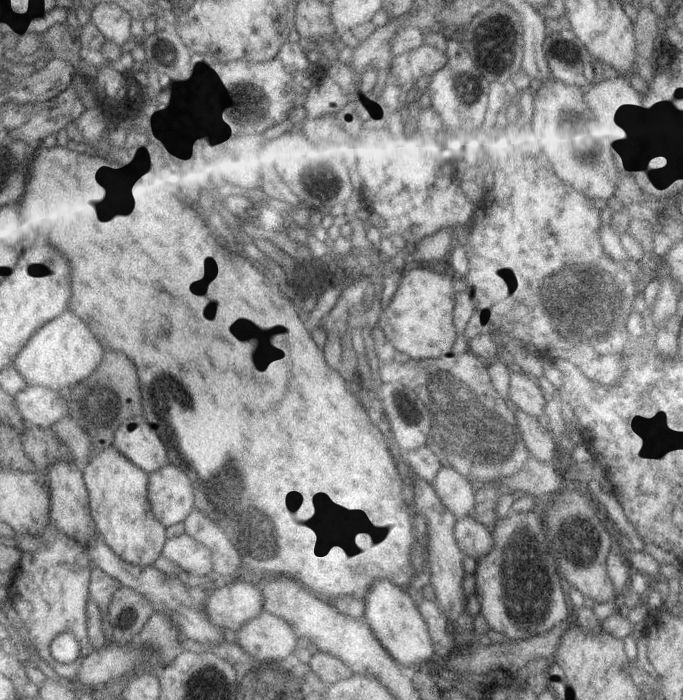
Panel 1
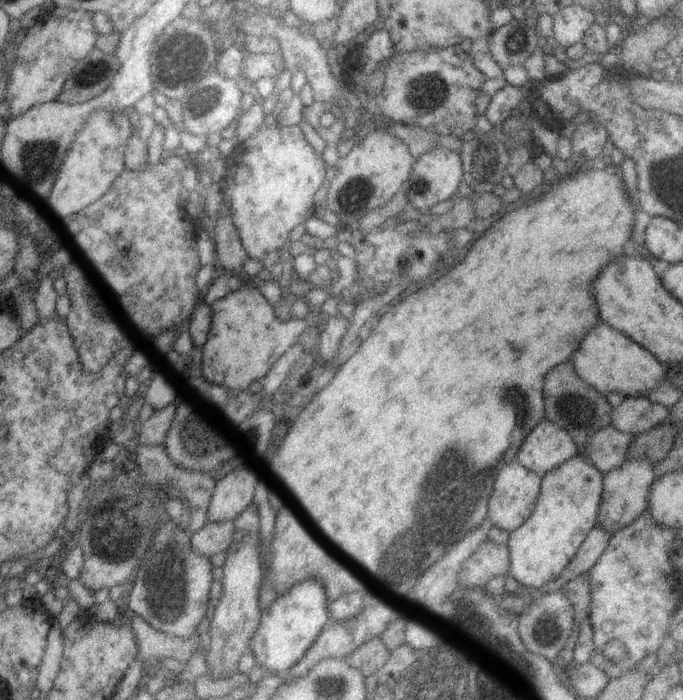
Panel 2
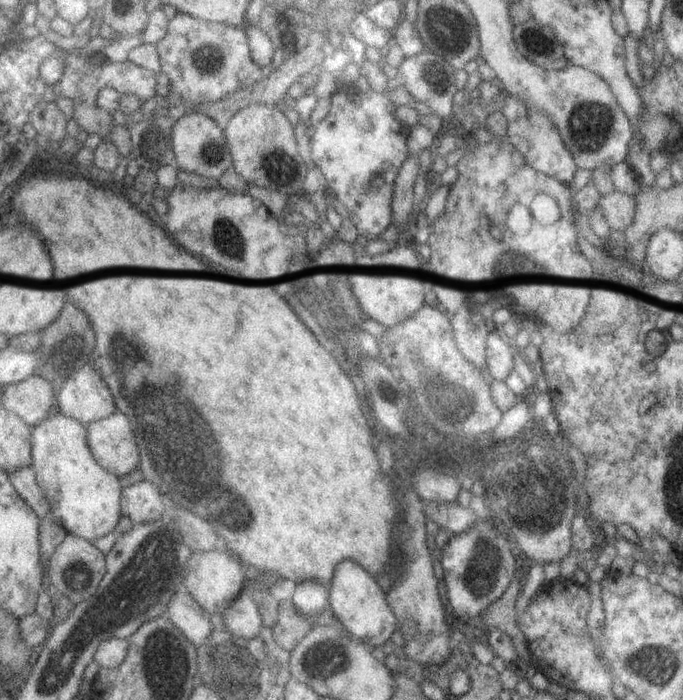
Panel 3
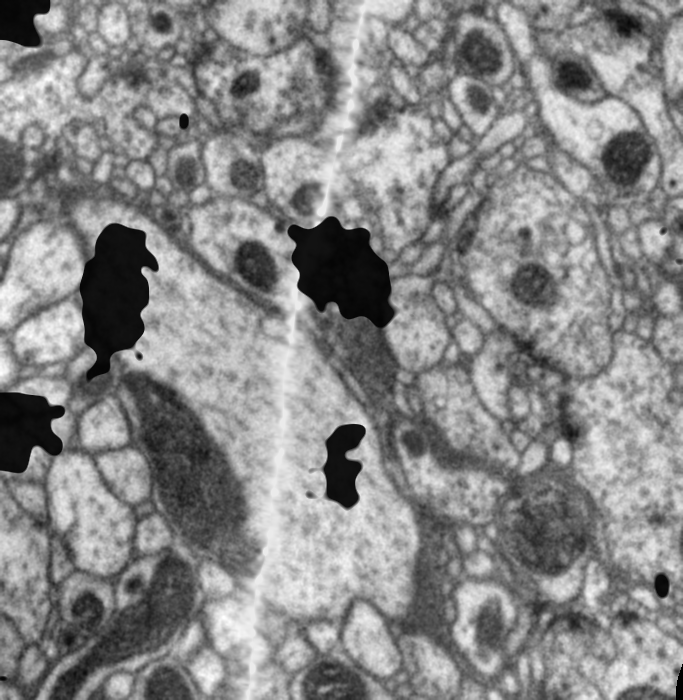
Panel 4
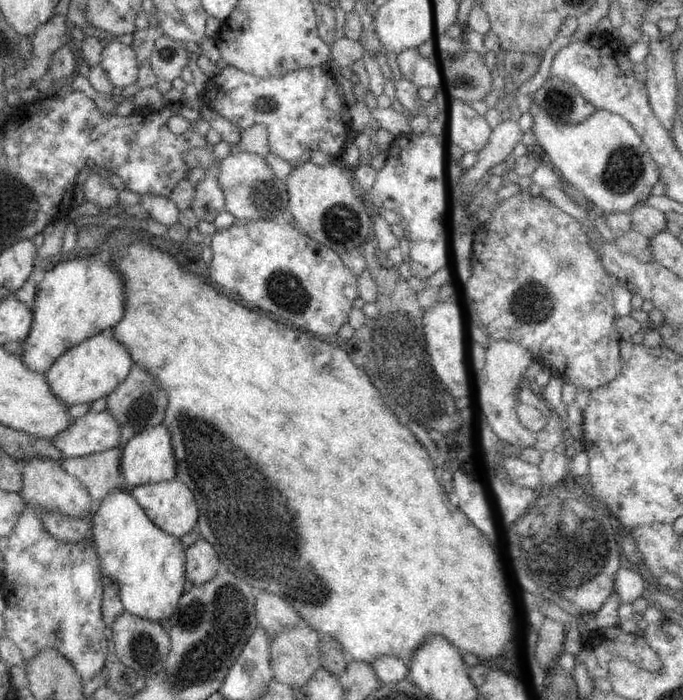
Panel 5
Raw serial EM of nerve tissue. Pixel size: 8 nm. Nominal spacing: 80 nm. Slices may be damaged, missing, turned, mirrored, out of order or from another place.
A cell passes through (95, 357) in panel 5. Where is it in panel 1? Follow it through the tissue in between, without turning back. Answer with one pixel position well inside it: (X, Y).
(66, 349)

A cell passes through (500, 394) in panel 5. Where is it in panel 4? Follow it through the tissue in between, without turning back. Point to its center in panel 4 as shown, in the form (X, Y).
(489, 370)

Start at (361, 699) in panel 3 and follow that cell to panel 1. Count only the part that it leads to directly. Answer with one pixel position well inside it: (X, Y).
(362, 698)

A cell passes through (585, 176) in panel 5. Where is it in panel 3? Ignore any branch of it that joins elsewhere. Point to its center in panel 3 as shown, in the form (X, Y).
(595, 130)

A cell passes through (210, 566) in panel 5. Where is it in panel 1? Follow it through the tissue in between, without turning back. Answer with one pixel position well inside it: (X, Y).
(195, 558)

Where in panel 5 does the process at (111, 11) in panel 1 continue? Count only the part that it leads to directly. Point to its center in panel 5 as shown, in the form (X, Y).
(118, 62)

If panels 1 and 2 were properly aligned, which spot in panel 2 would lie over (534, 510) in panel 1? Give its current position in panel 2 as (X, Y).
(157, 508)

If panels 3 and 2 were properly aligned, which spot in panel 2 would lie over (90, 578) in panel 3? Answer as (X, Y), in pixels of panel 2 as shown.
(532, 634)

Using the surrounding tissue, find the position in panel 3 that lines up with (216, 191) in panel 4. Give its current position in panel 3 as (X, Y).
(186, 169)

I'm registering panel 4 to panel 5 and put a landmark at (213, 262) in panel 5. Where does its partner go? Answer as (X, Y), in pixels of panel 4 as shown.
(188, 232)

